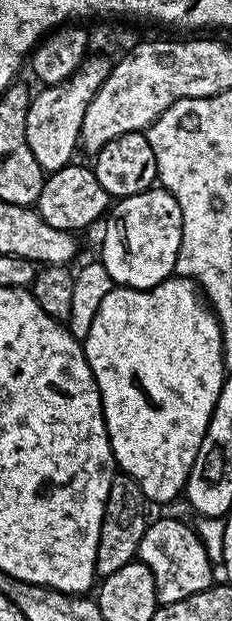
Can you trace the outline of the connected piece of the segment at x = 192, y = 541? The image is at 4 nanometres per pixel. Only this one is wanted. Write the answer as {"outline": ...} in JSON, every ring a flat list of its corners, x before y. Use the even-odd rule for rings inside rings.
{"outline":[[159,517,148,524,145,535,141,535,141,547,138,560,153,571,153,583,157,587,157,599,160,605,177,603,189,595,197,595,211,588,213,564,206,553,206,545,196,530,178,521,175,517]]}

